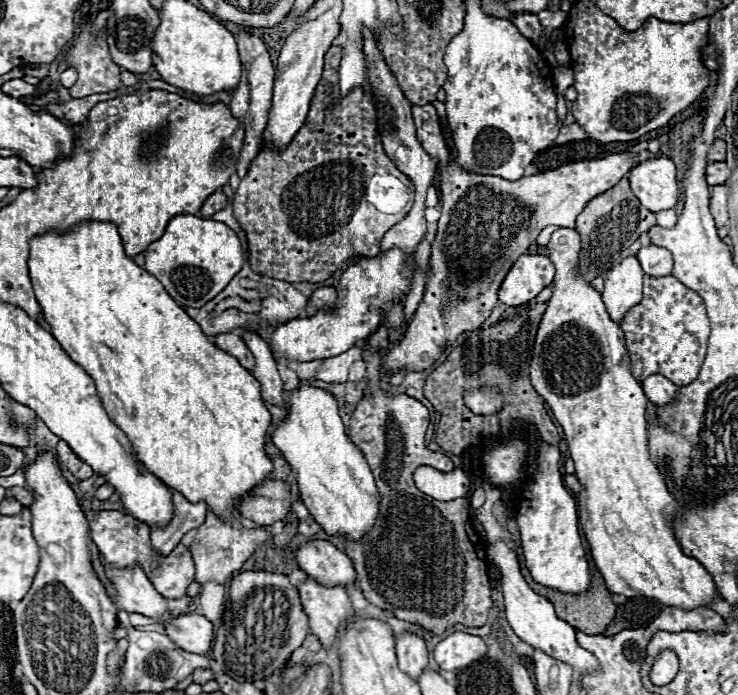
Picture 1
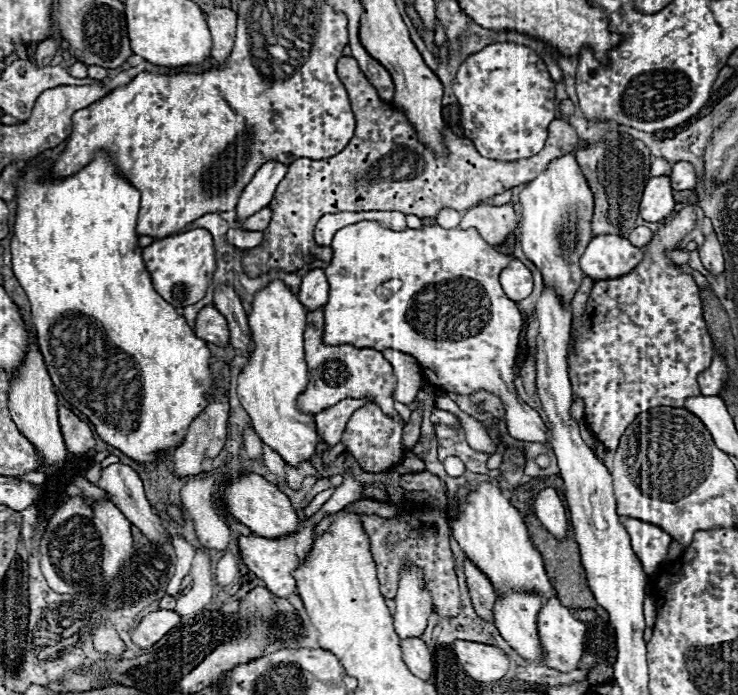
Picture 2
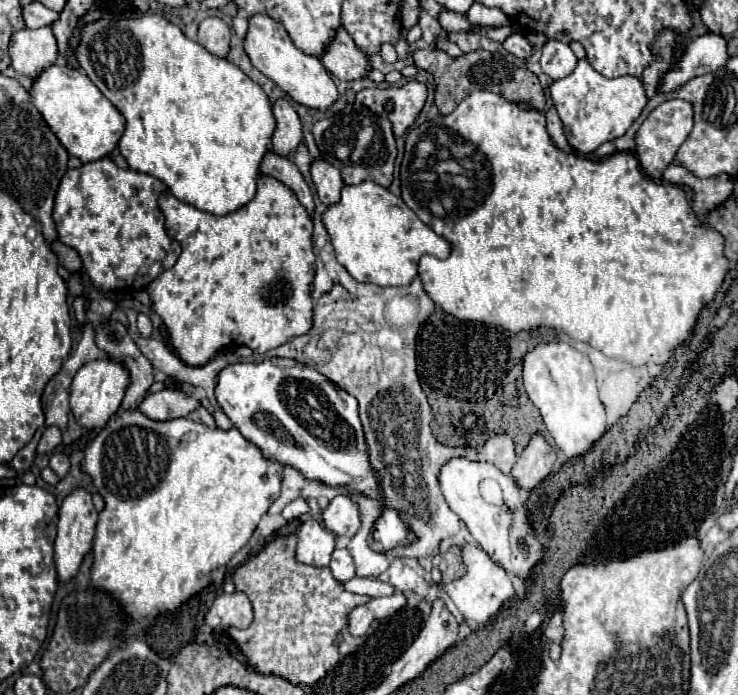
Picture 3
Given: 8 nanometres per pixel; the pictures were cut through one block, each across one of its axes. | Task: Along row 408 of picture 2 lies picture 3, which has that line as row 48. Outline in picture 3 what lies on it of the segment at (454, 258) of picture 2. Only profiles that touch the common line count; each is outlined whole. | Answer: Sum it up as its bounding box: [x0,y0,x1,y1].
[504,34,532,60]

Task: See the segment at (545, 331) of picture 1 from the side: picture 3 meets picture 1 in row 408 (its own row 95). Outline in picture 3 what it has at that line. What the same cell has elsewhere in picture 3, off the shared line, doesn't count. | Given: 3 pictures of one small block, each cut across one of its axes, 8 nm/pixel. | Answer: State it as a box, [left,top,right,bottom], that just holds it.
[550,58,648,154]

